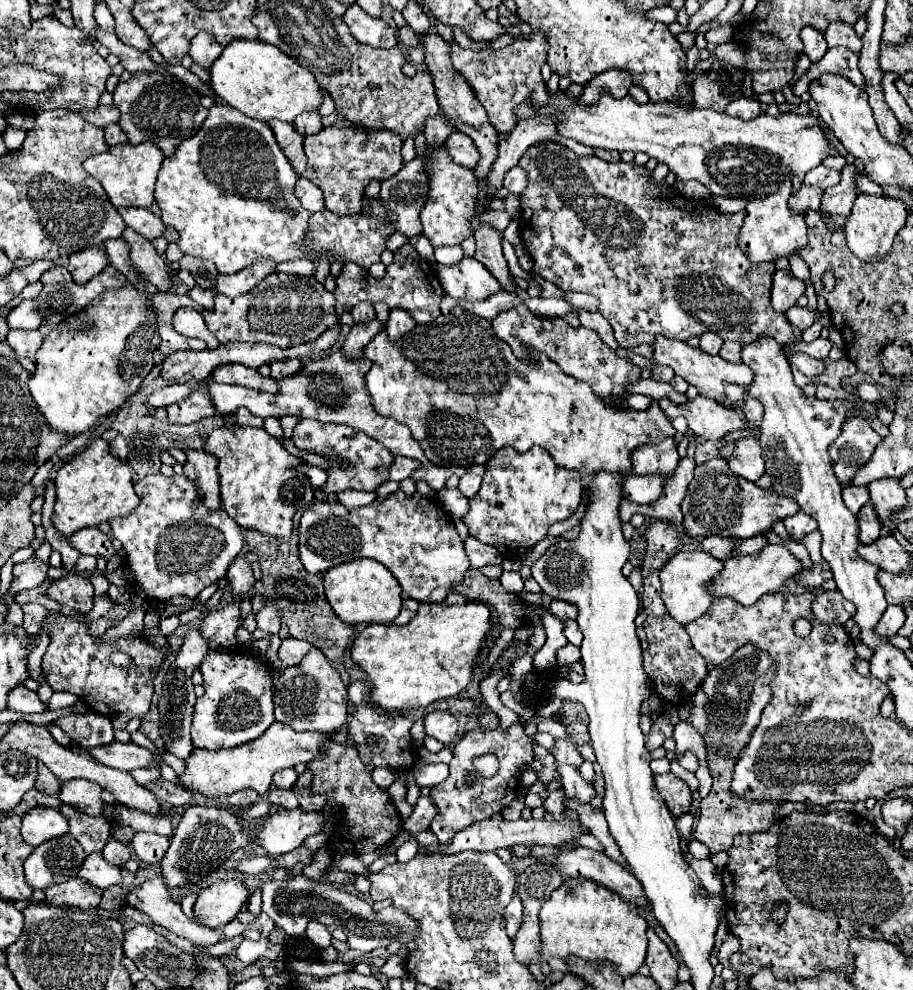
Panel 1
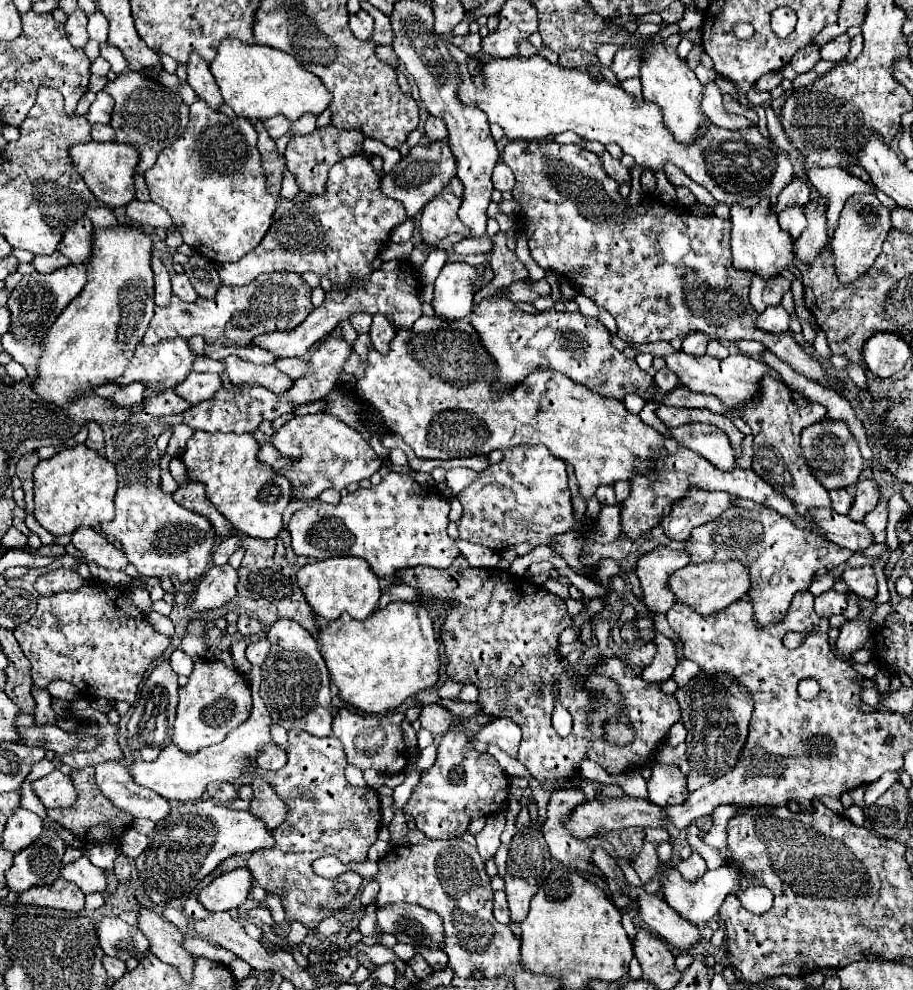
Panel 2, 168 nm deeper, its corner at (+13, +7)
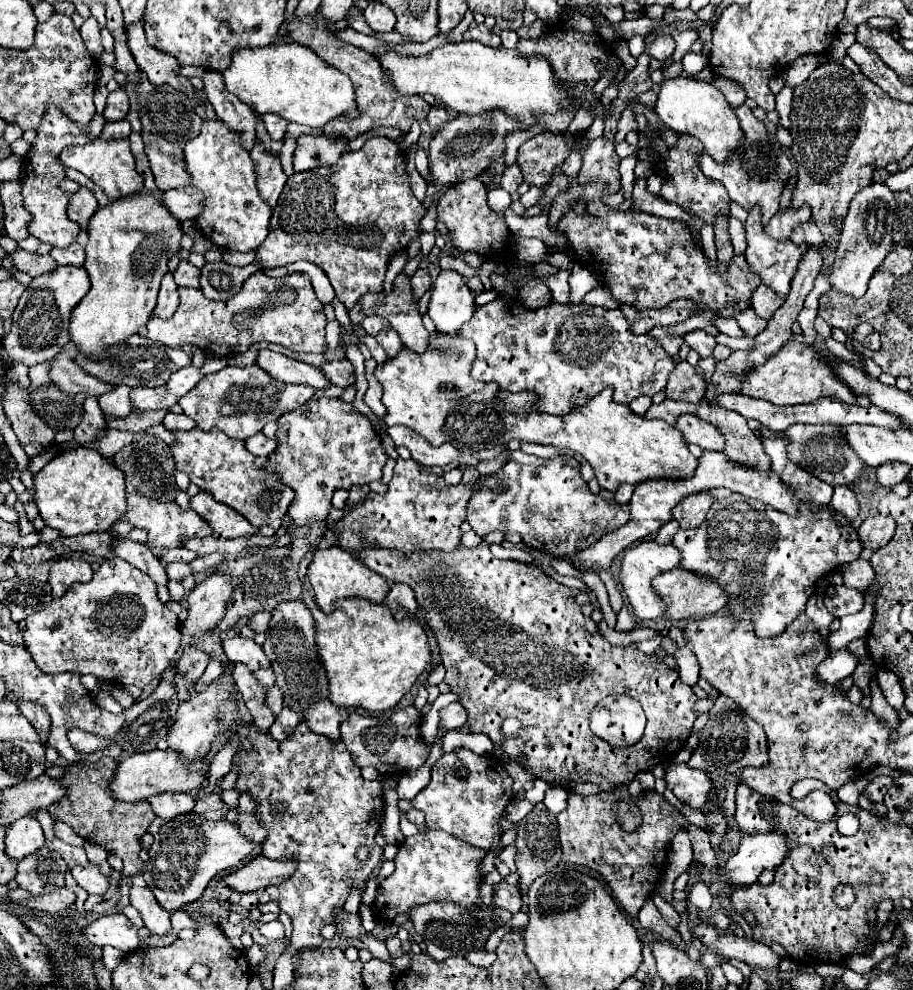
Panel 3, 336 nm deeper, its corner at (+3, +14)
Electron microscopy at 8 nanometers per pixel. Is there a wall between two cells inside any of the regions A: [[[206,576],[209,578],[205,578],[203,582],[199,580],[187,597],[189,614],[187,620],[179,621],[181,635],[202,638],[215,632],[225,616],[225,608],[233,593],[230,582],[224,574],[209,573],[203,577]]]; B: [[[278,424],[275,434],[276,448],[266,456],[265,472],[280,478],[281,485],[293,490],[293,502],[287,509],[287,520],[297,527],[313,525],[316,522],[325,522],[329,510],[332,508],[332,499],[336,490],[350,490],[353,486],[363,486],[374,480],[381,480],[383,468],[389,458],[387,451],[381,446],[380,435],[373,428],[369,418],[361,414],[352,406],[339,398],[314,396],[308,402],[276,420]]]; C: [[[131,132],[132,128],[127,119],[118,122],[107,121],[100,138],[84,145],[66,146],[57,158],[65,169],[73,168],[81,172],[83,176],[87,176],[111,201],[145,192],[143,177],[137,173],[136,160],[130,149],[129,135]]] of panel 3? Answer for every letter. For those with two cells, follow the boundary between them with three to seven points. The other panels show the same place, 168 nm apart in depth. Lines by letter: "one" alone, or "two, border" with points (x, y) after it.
A: one
B: one
C: two, border (100, 138), (105, 140), (128, 139)

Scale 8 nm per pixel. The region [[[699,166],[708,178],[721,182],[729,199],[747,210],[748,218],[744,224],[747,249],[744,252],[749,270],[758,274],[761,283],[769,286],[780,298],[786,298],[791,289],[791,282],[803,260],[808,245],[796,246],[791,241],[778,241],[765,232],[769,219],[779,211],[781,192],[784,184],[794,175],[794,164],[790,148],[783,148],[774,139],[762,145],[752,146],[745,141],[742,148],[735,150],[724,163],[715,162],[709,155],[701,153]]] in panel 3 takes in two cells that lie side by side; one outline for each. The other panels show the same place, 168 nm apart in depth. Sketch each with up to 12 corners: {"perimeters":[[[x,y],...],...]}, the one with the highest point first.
{"perimeters":[[[745,141],[724,163],[699,166],[762,226],[794,175],[790,148]],[[758,207],[744,224],[749,270],[786,298],[808,245],[765,232]]]}

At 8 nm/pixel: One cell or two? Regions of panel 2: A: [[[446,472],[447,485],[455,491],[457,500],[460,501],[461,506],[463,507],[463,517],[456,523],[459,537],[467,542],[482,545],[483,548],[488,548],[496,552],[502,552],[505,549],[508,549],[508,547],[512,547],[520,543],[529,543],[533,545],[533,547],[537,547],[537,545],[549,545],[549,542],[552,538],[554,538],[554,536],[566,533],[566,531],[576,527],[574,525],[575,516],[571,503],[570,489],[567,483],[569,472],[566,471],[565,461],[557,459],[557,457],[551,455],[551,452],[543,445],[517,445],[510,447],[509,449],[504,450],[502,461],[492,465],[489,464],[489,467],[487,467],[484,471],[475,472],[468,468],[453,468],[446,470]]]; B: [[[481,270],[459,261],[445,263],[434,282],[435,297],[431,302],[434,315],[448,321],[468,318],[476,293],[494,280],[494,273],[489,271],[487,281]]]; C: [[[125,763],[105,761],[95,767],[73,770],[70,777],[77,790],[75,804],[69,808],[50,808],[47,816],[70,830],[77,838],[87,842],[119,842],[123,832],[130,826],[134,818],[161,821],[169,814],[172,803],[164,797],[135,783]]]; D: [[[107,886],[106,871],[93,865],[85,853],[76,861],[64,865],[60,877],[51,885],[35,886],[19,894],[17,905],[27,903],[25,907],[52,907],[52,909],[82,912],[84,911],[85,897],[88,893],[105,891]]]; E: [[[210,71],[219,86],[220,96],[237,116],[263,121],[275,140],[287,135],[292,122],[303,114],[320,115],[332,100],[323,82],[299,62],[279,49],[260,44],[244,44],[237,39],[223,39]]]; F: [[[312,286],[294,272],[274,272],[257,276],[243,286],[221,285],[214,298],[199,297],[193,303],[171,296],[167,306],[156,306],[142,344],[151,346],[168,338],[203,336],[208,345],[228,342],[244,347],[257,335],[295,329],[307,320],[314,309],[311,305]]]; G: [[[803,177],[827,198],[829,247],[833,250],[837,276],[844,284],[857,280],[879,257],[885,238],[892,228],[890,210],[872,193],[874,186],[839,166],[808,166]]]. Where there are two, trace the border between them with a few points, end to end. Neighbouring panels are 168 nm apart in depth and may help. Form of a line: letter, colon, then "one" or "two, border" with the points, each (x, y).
A: two, border (478, 472), (472, 481), (456, 494)
B: one
C: two, border (94, 767), (94, 779), (100, 792), (118, 808), (123, 809), (134, 817)
D: two, border (60, 876), (62, 875), (70, 880), (85, 894)
E: two, border (264, 122), (275, 114), (283, 114), (291, 122)
F: one
G: two, border (871, 193), (854, 193), (843, 204), (838, 216), (837, 226), (832, 232), (831, 238)

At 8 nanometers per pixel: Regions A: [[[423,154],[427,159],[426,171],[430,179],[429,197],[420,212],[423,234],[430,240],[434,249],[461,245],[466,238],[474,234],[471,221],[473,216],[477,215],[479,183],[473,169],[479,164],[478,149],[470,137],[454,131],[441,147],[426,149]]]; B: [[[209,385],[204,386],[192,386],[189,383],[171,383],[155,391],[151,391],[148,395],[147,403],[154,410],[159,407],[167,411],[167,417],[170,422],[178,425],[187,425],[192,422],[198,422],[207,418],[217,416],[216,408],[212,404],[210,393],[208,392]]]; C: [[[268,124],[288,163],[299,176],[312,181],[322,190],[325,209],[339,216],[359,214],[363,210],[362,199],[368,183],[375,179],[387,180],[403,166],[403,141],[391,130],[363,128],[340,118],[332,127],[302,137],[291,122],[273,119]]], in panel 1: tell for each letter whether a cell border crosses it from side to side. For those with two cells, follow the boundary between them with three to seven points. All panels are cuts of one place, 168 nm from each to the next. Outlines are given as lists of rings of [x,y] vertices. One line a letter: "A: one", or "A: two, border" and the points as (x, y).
A: two, border (442, 145), (447, 154), (456, 163), (472, 169)
B: two, border (193, 388), (184, 399), (180, 399), (164, 409)
C: two, border (304, 137), (302, 146), (306, 158), (306, 166), (301, 175)

